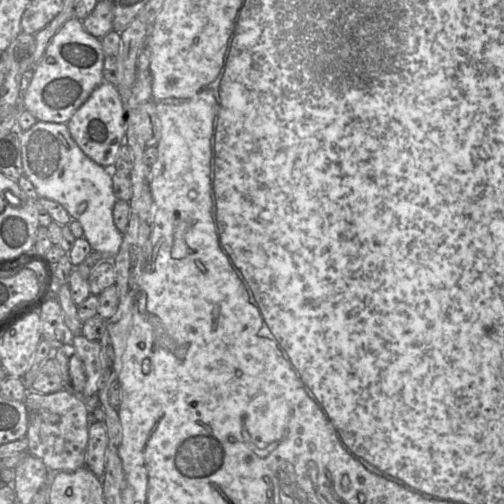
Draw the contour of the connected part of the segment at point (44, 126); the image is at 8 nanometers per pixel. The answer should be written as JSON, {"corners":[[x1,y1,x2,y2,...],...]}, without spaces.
{"corners":[[37,121,30,129,20,131,20,144,23,174,33,184,37,195,60,203,72,220,80,222,83,237,92,250,103,255,104,259,113,260,121,247,123,233,117,229,113,220,113,208,118,199,113,191,112,169,103,168,84,154,72,139,67,123]]}

